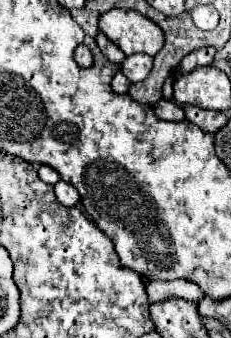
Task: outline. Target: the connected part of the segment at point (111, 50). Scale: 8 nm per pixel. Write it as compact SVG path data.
M99 32L97 34L97 38L95 38L95 42L97 42L97 46L101 48L101 52L103 52L103 56L105 58L109 58L111 62L115 62L115 64L121 64L123 62L123 58L125 58L125 54L107 38L107 36L103 36L103 32Z

